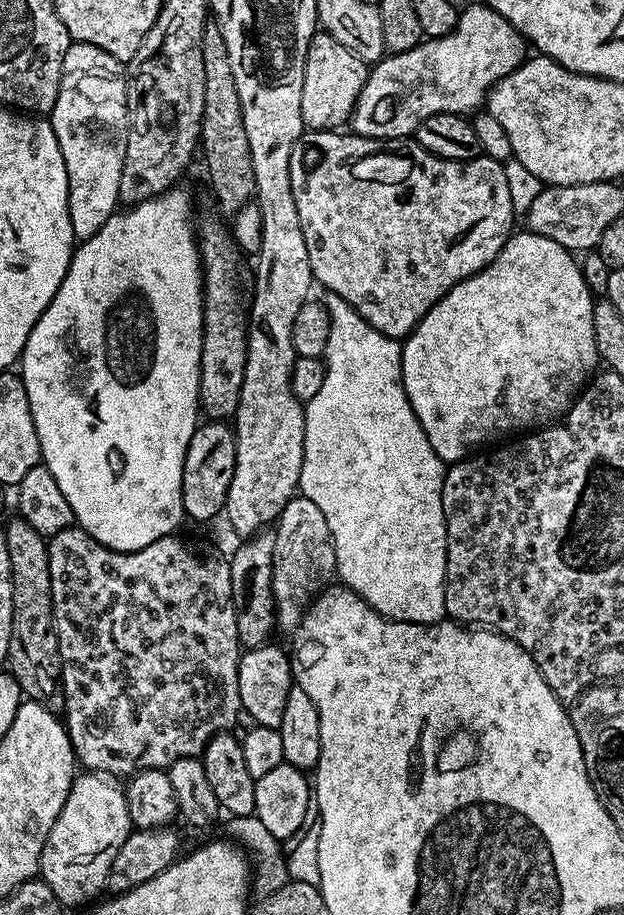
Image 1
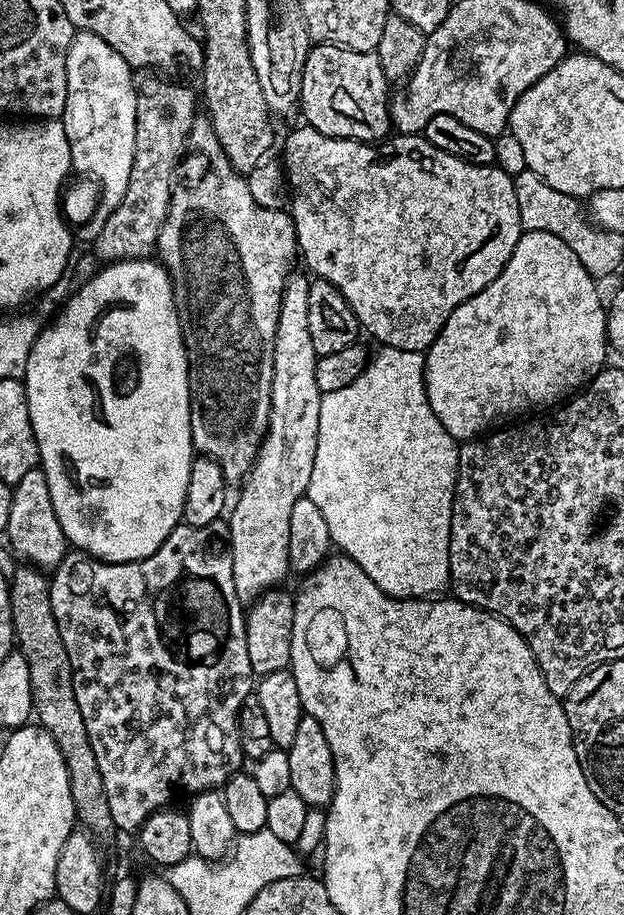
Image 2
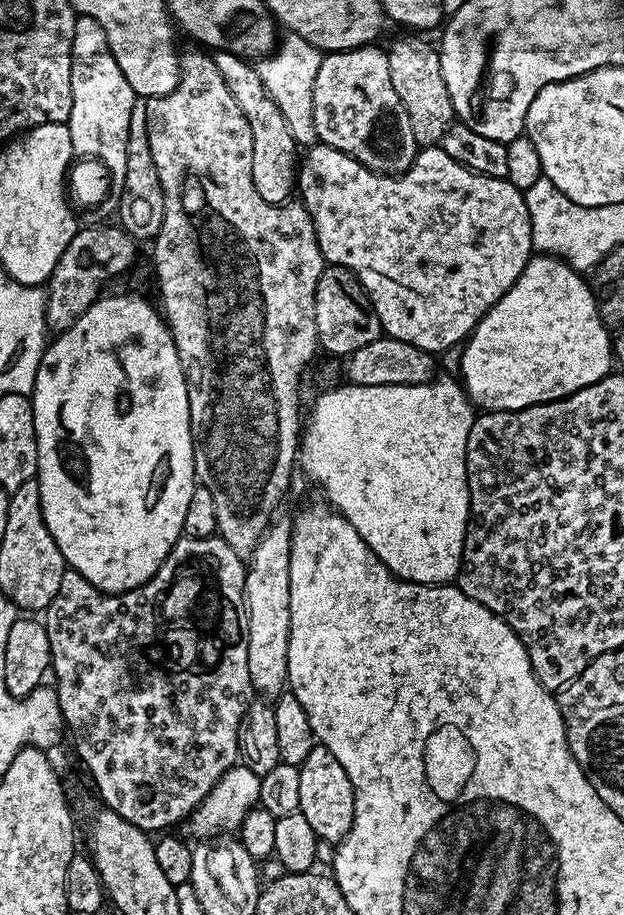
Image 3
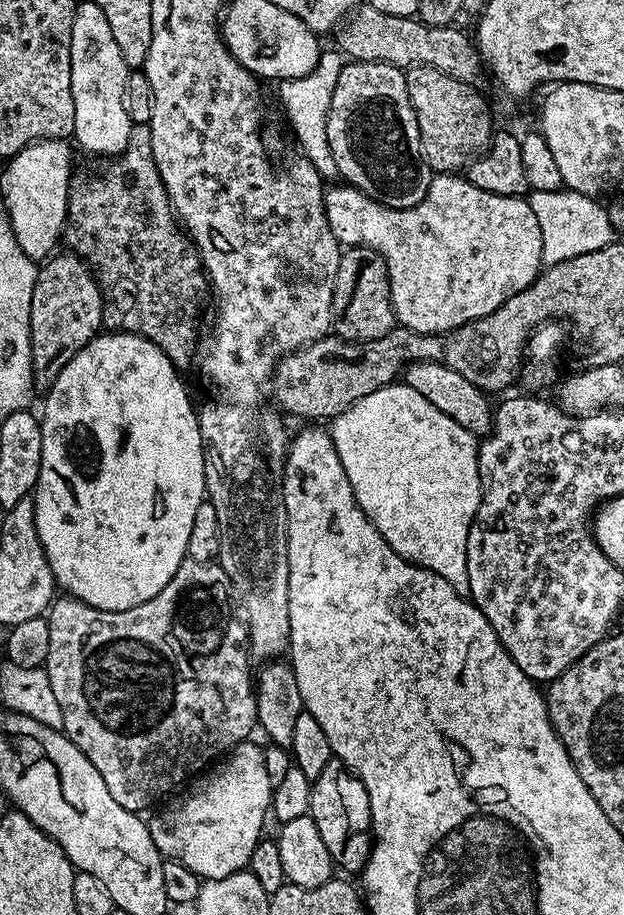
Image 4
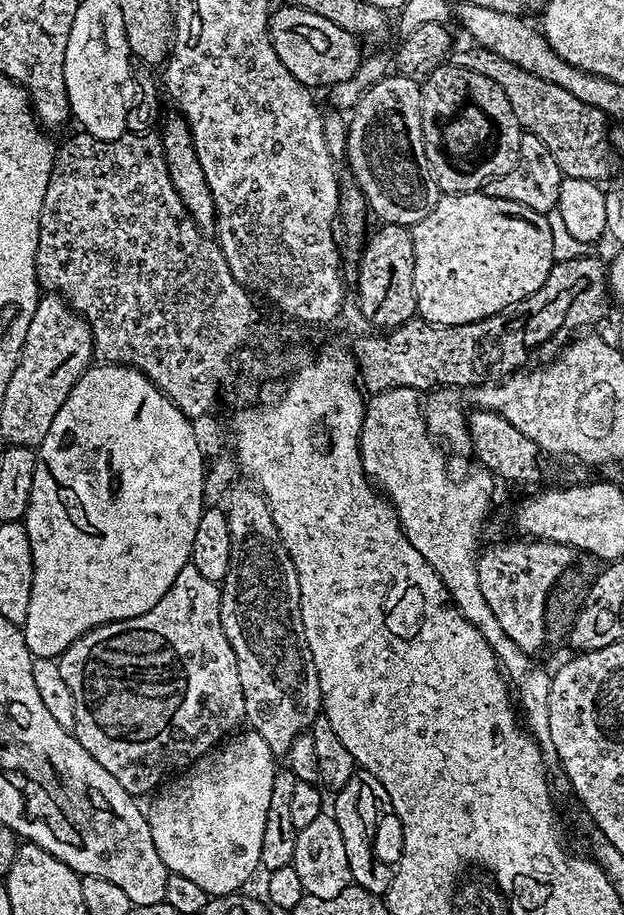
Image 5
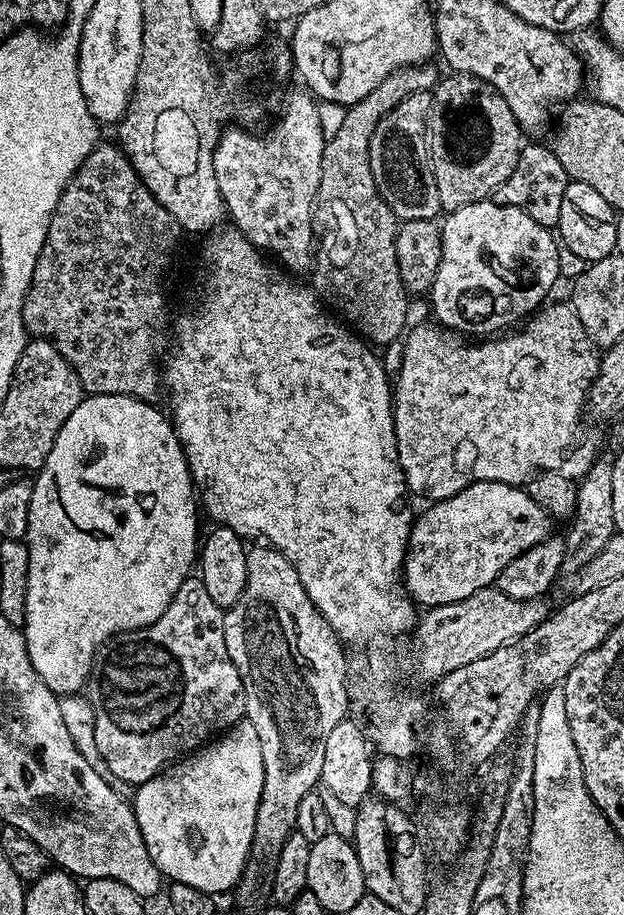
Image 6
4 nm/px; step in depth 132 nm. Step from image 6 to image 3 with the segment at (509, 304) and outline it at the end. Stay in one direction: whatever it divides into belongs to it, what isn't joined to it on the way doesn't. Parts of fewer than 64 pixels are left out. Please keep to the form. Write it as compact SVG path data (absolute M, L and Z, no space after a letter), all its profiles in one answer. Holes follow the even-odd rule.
M316 142L305 152L308 153L305 156L303 153L298 164L298 196L314 222L314 234L318 238L318 246L322 250L325 261L329 265L337 264L343 268L349 268L360 279L364 293L368 295L369 302L378 314L381 329L396 340L410 342L410 346L418 346L423 352L433 354L441 354L440 352L454 347L456 343L457 347L468 339L476 323L500 301L502 294L506 294L506 290L514 286L514 282L534 255L530 214L526 210L523 191L514 187L507 178L483 176L454 162L454 158L446 154L443 146L421 147L417 151L414 162L398 176L383 176L380 172L371 172L366 166L350 158L350 154L342 150L334 150L334 146L329 144Z

